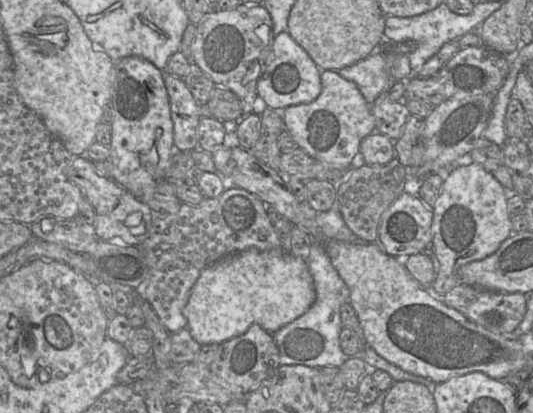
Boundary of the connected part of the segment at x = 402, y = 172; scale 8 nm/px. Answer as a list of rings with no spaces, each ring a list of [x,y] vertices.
[[[398,158],[385,165],[362,165],[348,168],[346,178],[337,183],[337,202],[341,216],[348,228],[363,242],[376,242],[378,226],[383,213],[406,191],[407,168]]]

